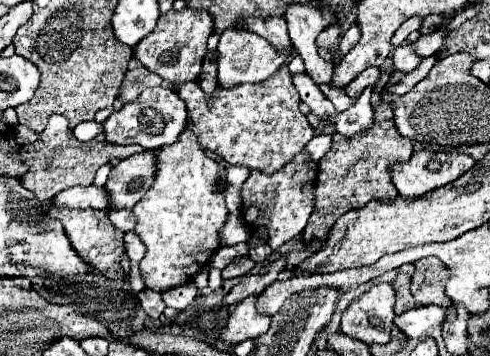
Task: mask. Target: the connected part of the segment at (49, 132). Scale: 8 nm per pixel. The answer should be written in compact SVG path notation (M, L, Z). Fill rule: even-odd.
M52 115L48 121L48 127L42 131L39 139L20 149L20 157L28 165L28 173L20 177L20 183L22 183L22 187L30 189L40 201L50 201L56 193L60 193L64 189L70 189L76 185L90 185L98 167L108 163L112 157L126 159L126 157L130 157L134 153L142 153L142 151L144 149L138 145L118 147L114 143L106 143L104 133L96 135L88 143L82 143L70 131L66 117Z

